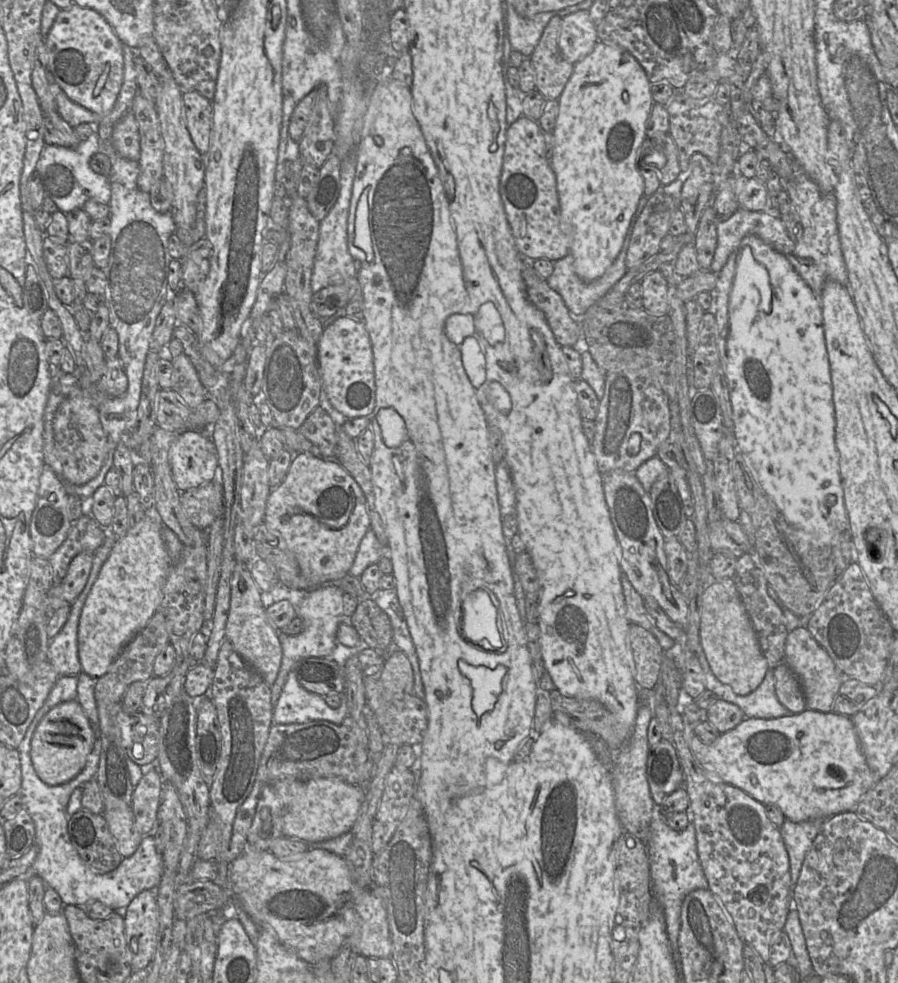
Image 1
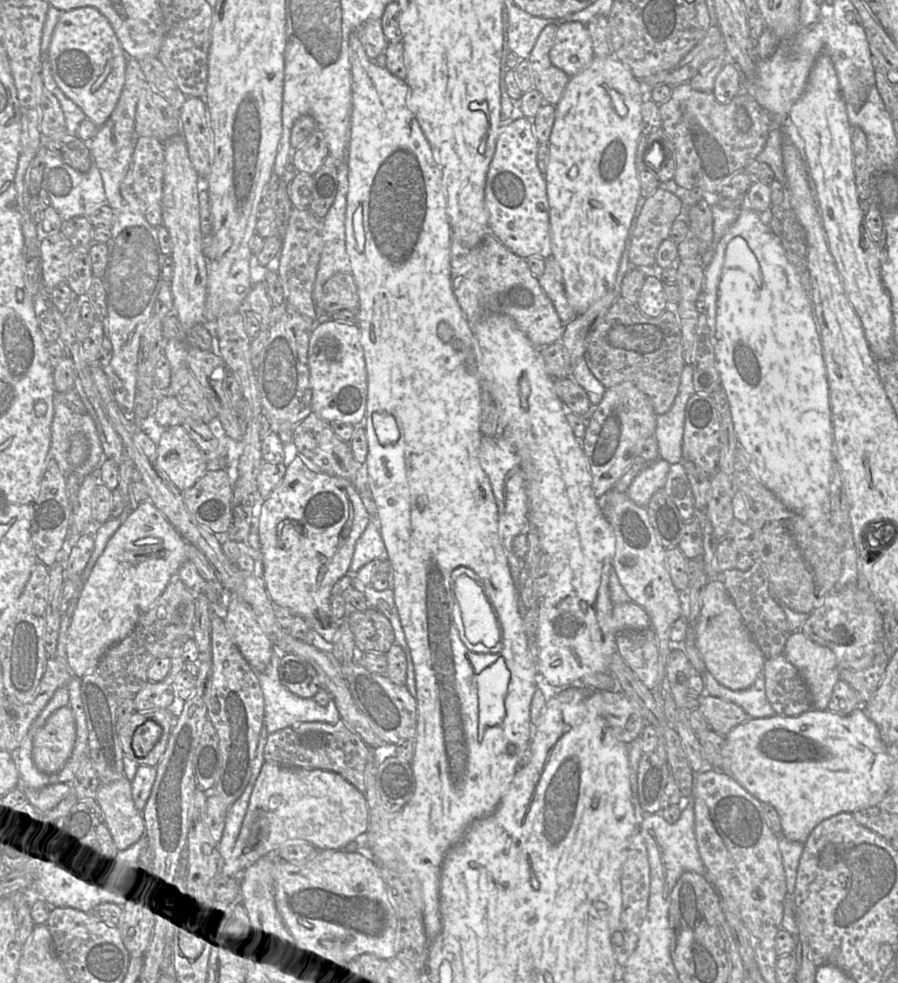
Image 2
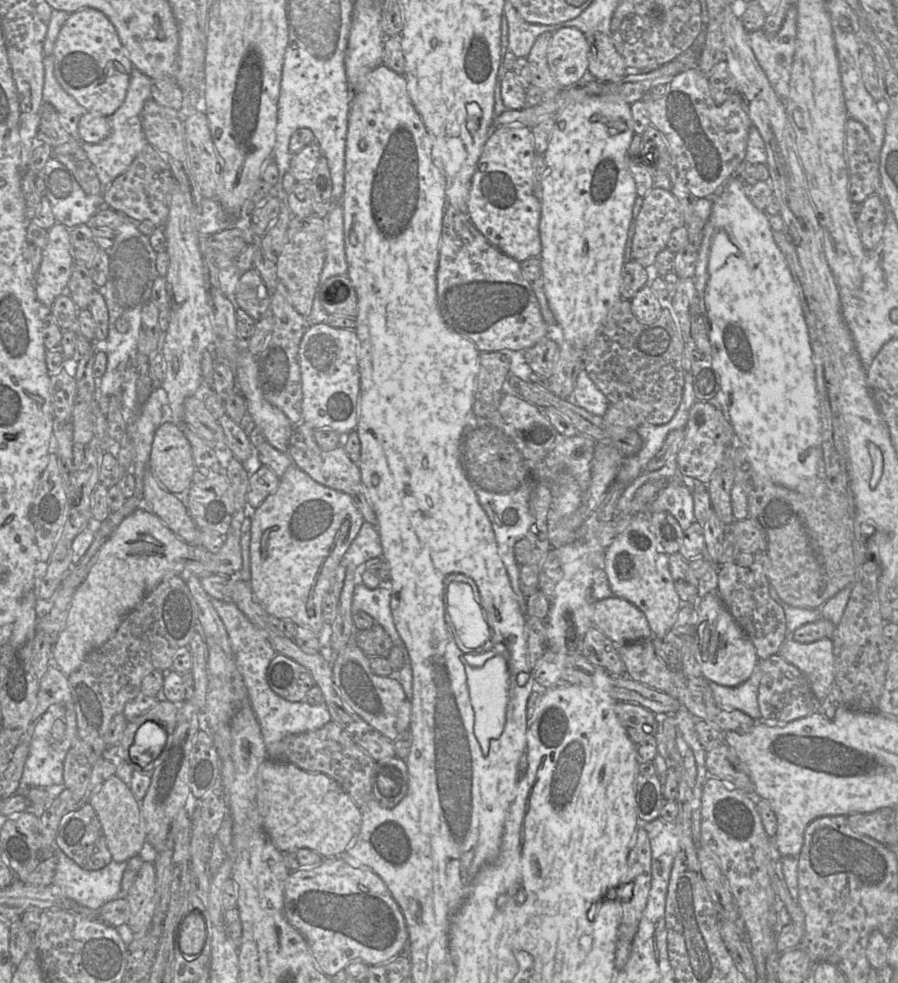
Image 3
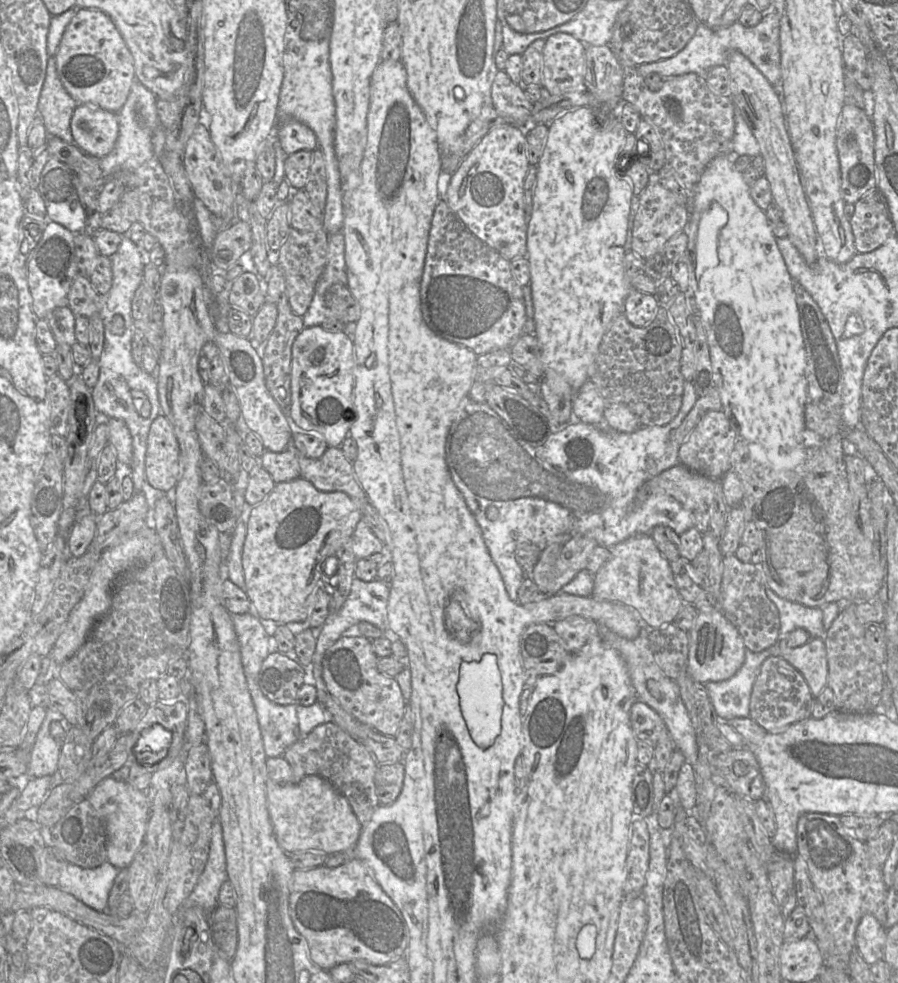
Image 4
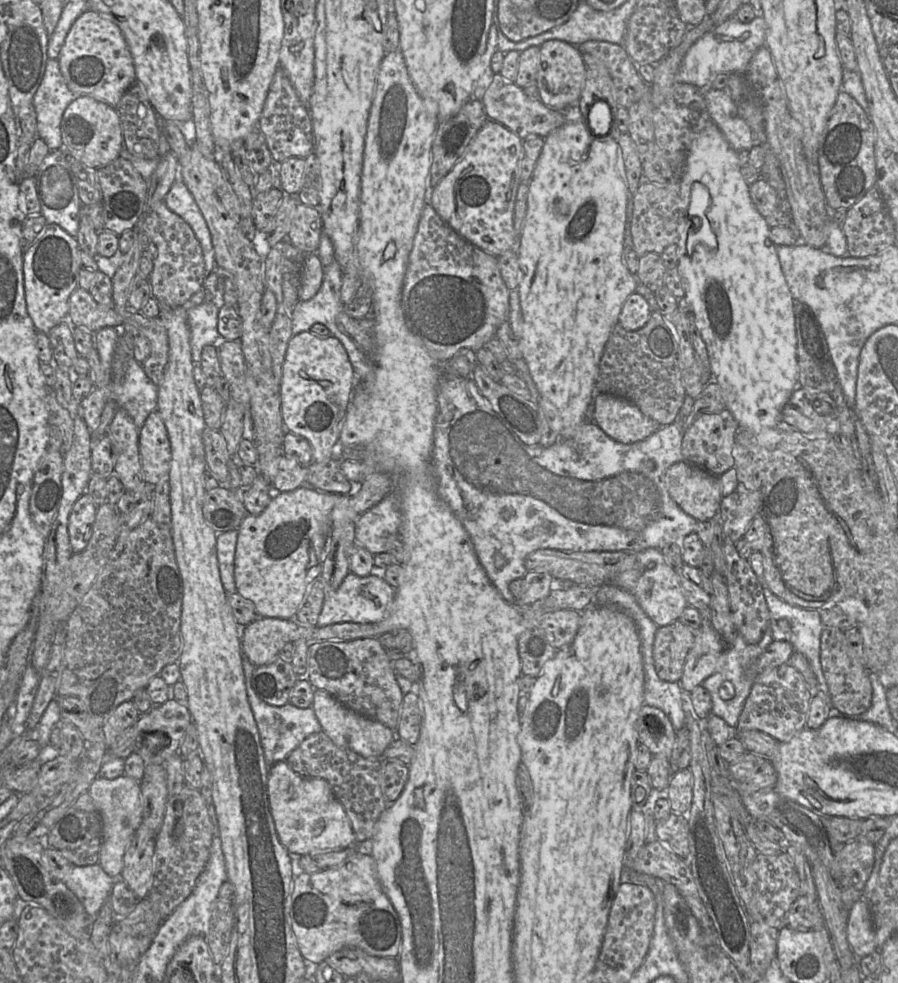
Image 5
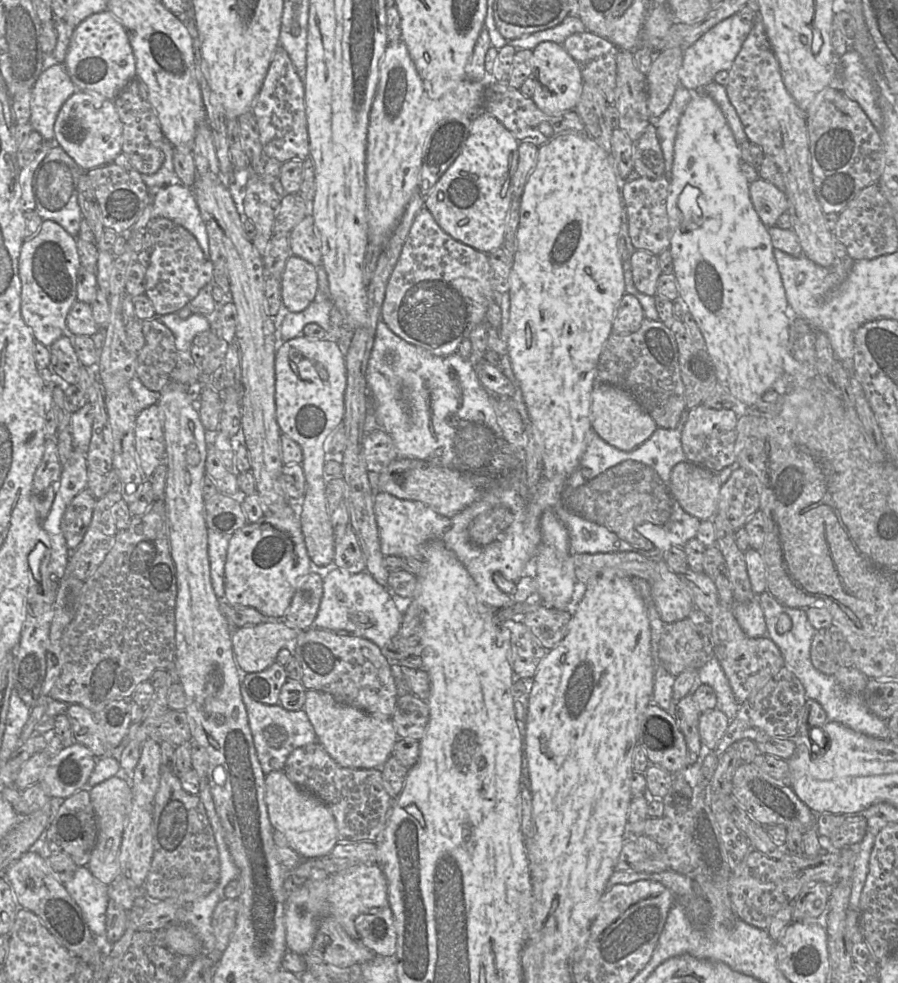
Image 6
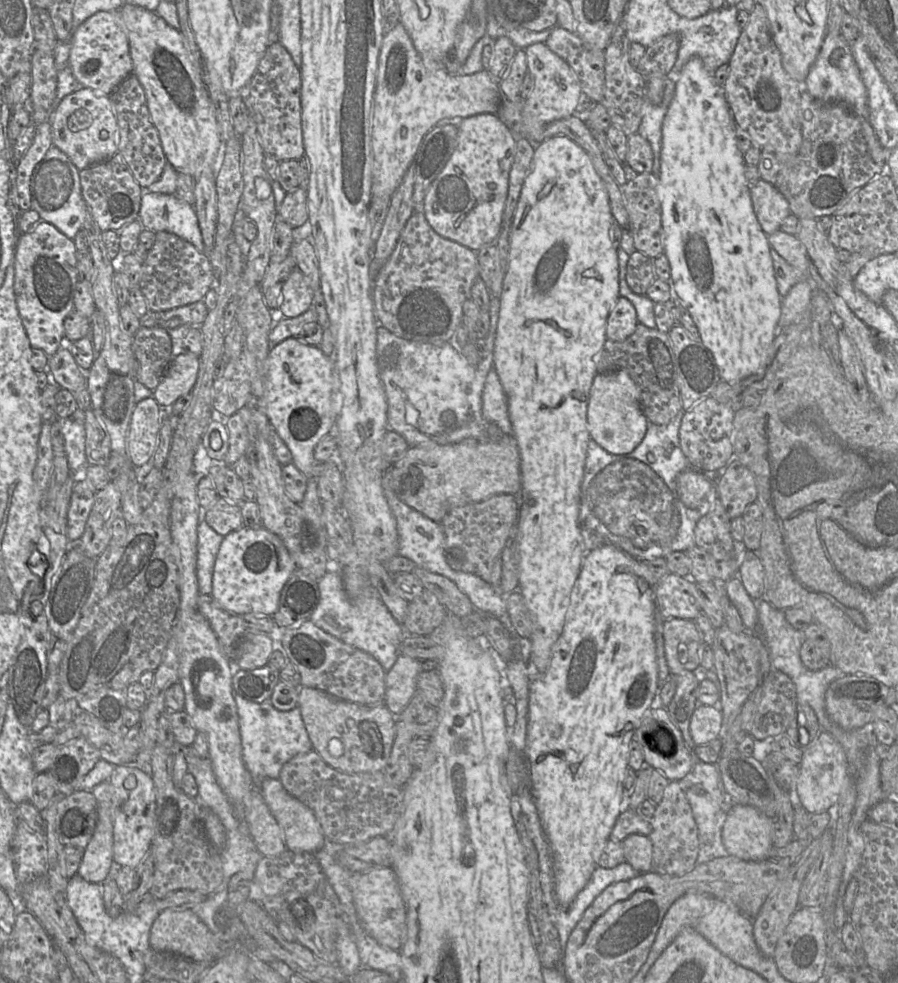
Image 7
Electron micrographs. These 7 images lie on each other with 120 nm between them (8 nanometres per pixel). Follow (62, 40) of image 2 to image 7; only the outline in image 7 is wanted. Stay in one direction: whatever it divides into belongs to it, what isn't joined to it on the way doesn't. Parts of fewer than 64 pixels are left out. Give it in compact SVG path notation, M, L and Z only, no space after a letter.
M118 10L98 11L77 28L73 35L68 66L80 86L109 96L132 74L133 62L127 31Z

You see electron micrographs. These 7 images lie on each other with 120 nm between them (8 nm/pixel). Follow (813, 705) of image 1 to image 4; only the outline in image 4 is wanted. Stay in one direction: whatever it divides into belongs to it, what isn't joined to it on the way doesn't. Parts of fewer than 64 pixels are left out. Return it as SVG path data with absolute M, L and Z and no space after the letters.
M811 638L800 647L779 650L778 656L791 664L806 680L817 697L827 686L828 663L824 638Z

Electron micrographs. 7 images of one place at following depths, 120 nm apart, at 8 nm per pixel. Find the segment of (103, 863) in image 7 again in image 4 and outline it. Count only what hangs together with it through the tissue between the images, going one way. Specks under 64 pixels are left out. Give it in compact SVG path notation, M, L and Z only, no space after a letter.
M108 777L101 781L87 798L106 828L107 861L119 870L128 868L144 845L150 816L148 793L136 789L128 781L117 781Z

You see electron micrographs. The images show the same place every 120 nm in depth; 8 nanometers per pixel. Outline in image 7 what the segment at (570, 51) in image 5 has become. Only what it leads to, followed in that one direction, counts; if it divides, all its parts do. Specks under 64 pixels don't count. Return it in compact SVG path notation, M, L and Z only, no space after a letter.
M534 43L524 49L527 68L534 80L534 88L523 101L522 118L525 126L540 128L544 123L579 113L583 92L576 73L545 43Z

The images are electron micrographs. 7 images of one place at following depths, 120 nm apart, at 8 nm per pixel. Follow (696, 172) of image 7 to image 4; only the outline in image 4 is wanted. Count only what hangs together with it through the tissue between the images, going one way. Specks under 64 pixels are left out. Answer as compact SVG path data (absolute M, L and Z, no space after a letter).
M722 154L722 155L715 157L703 171L703 173L699 179L699 182L695 188L694 193L691 194L692 195L692 208L691 208L690 213L692 213L693 210L697 210L697 213L700 213L699 220L697 223L697 228L696 228L697 237L696 237L696 242L695 242L695 250L694 250L694 253L690 253L691 261L694 262L694 273L695 273L695 282L694 282L693 292L694 292L694 297L695 297L697 307L699 309L701 321L702 321L702 324L703 324L705 332L706 332L707 344L708 344L709 352L710 352L711 366L712 366L712 370L713 370L713 374L714 374L714 381L715 381L717 390L719 391L721 402L722 402L721 410L724 412L724 414L726 415L726 417L728 418L728 420L730 421L732 426L735 428L737 435L738 435L738 439L741 439L746 443L750 459L752 459L758 463L768 465L776 470L793 470L804 461L805 452L807 450L807 448L805 448L803 445L803 431L806 429L805 421L804 421L804 410L805 410L806 403L808 401L807 381L806 381L806 375L805 375L806 357L805 357L805 349L804 349L804 344L803 344L803 337L802 337L801 329L800 329L799 313L798 313L798 309L797 309L797 305L796 305L795 294L793 291L793 282L794 281L791 278L791 276L789 275L789 272L786 268L784 259L778 249L778 246L776 243L776 238L772 234L772 231L770 228L770 222L766 218L765 212L762 211L756 205L756 203L753 201L753 199L750 196L750 186L748 184L746 184L746 182L743 180L742 174L739 171L737 171L733 166L733 156L734 156L734 154L732 154L732 155Z

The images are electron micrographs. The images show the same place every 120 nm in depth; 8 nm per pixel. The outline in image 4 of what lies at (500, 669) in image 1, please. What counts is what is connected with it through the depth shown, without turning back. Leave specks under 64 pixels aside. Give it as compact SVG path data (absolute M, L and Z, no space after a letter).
M486 653L478 662L463 661L461 663L457 683L460 709L471 738L482 749L490 747L501 733L501 716L504 705L502 691L501 673L496 655Z

